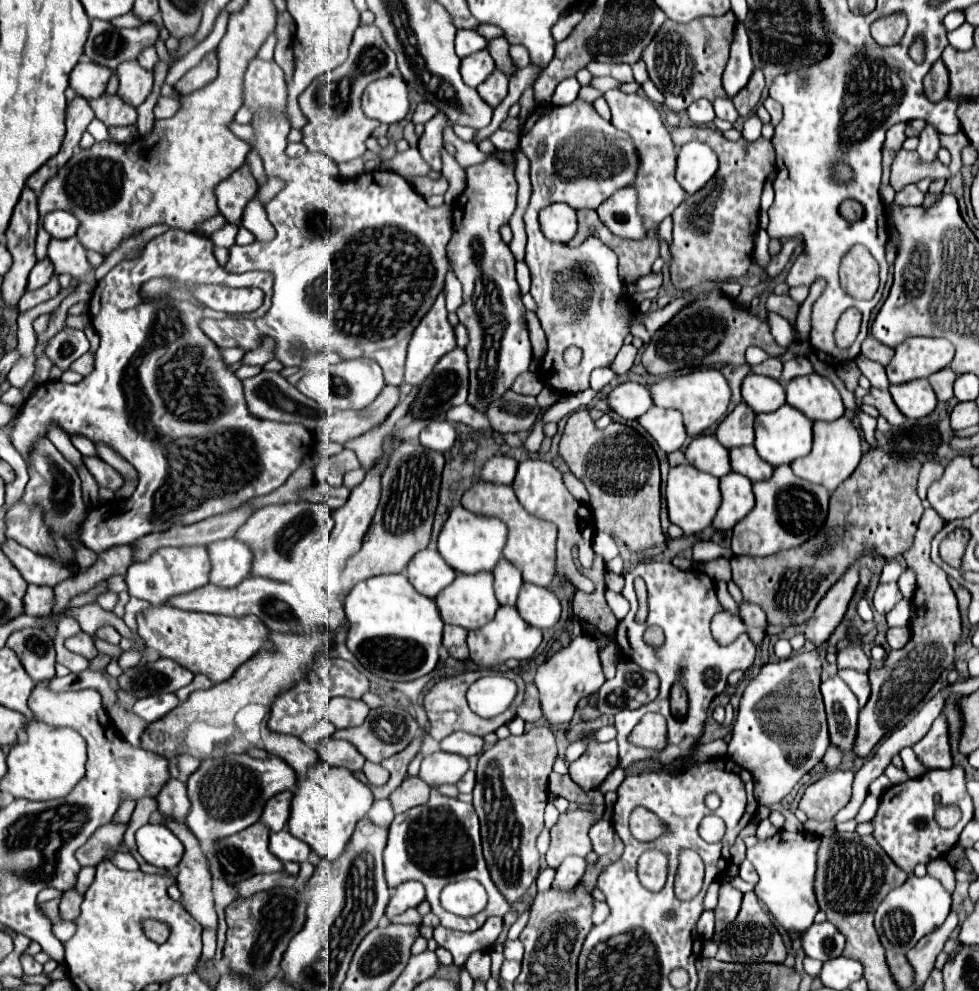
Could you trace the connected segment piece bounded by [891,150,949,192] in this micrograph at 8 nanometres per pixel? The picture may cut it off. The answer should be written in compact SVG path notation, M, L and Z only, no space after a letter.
M899 150L893 160L893 166L891 166L891 186L895 188L895 192L899 192L903 186L907 186L911 182L919 182L923 178L931 178L931 180L949 178L949 170L939 160L923 162L917 152Z

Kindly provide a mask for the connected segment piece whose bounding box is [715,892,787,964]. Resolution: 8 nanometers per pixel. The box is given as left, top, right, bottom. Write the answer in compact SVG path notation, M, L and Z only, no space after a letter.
M747 892L743 896L743 906L741 906L739 916L717 938L717 946L719 946L719 952L715 958L725 960L725 962L743 962L743 964L747 964L747 960L783 962L787 956L787 948L783 944L783 938L781 938L777 926L771 922L769 914L761 908L761 904L753 892Z

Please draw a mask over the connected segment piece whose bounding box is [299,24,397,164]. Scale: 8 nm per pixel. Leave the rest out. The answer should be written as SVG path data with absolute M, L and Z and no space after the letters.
M359 26L355 30L349 58L335 70L315 78L309 88L299 96L299 106L307 124L301 128L303 144L309 152L323 152L331 160L349 162L365 154L365 140L379 126L377 120L371 120L361 110L361 92L379 78L387 78L397 72L395 52L385 44L381 30L377 26Z

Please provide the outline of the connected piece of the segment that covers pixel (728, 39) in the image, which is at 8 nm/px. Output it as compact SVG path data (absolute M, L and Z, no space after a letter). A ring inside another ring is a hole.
M727 12L725 16L697 18L689 24L677 24L669 20L667 24L663 24L663 28L659 28L651 44L643 50L641 60L647 64L647 72L653 84L663 92L665 106L669 110L683 112L691 102L699 98L707 98L713 102L715 98L725 96L721 74L729 60L729 46L733 42L735 24L735 14ZM673 48L679 48L681 52L685 50L685 58L679 56L679 60L673 60ZM689 62L693 64L691 68Z

